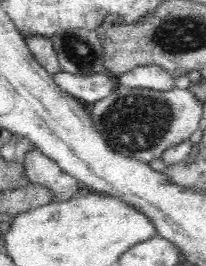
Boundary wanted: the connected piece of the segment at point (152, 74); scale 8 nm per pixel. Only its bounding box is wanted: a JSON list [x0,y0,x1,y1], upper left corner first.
[119,66,175,92]

